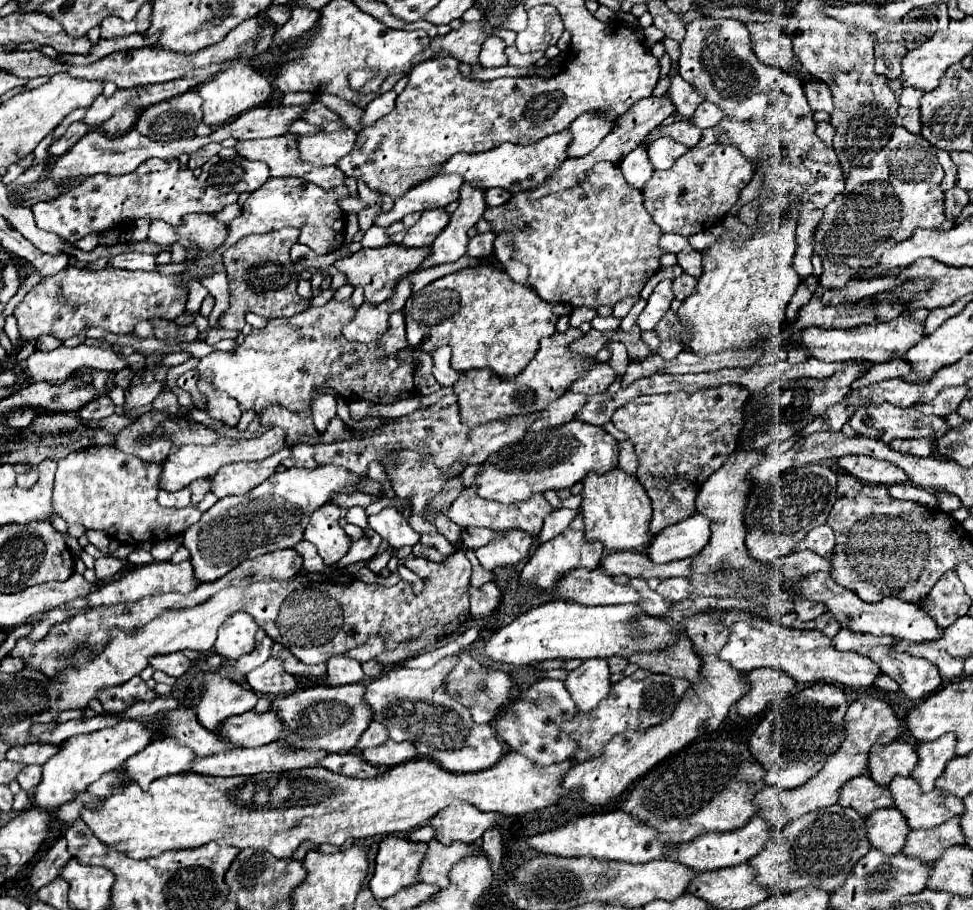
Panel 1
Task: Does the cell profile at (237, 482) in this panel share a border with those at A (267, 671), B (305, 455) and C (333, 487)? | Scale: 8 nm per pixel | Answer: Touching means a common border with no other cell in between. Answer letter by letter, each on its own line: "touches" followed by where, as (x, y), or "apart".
A: apart
B: touches (288, 457)
C: touches (250, 489)

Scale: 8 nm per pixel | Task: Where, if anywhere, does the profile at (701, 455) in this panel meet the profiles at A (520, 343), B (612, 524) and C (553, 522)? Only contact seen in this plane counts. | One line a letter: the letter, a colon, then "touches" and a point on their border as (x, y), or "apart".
A: apart
B: touches (649, 501)
C: apart

